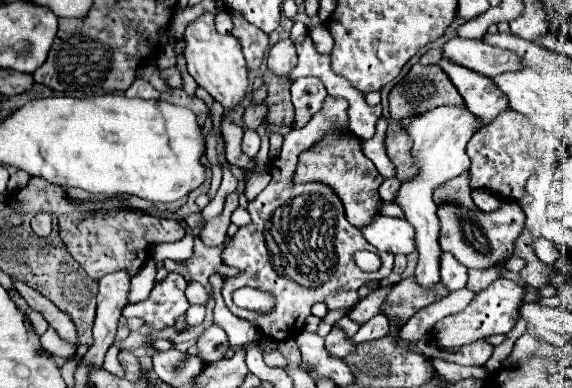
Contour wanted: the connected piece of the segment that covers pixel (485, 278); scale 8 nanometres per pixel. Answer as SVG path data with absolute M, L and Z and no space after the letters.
M497 266L497 268L491 268L491 270L469 270L467 288L473 290L473 292L481 292L481 290L485 290L493 280L497 280L499 272L503 272L503 270L505 270L503 266Z

